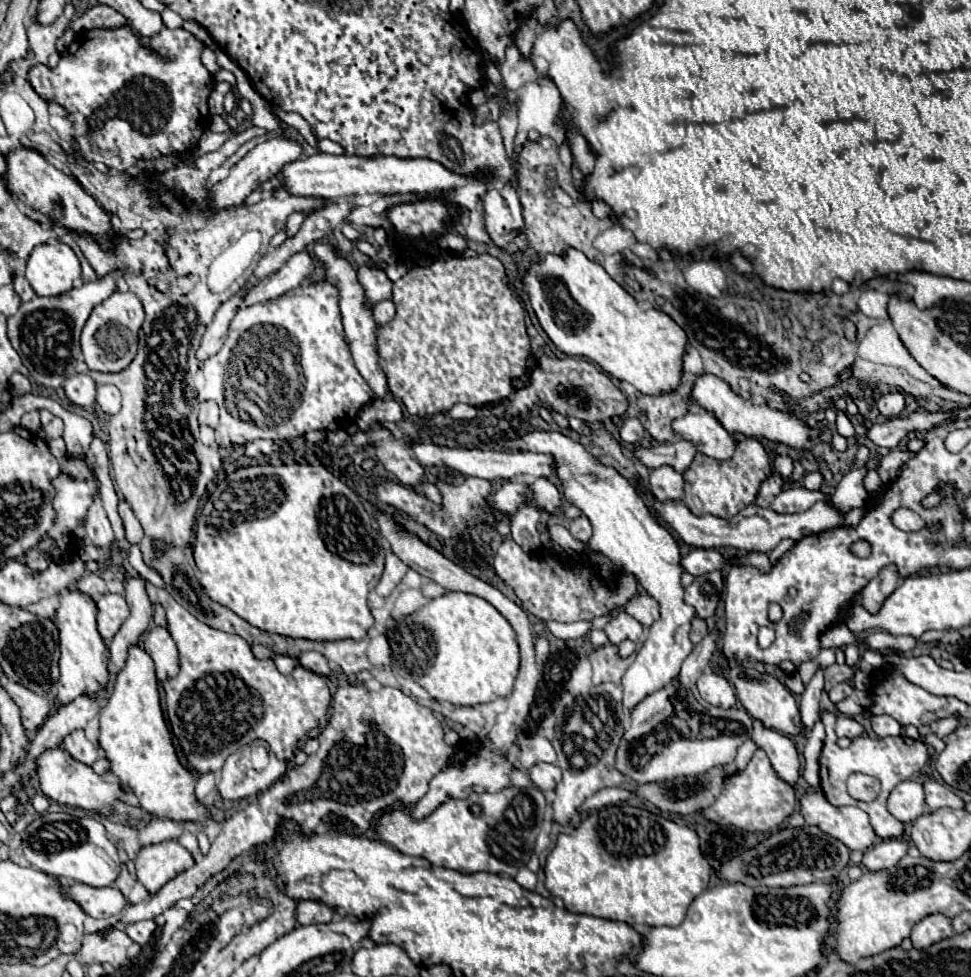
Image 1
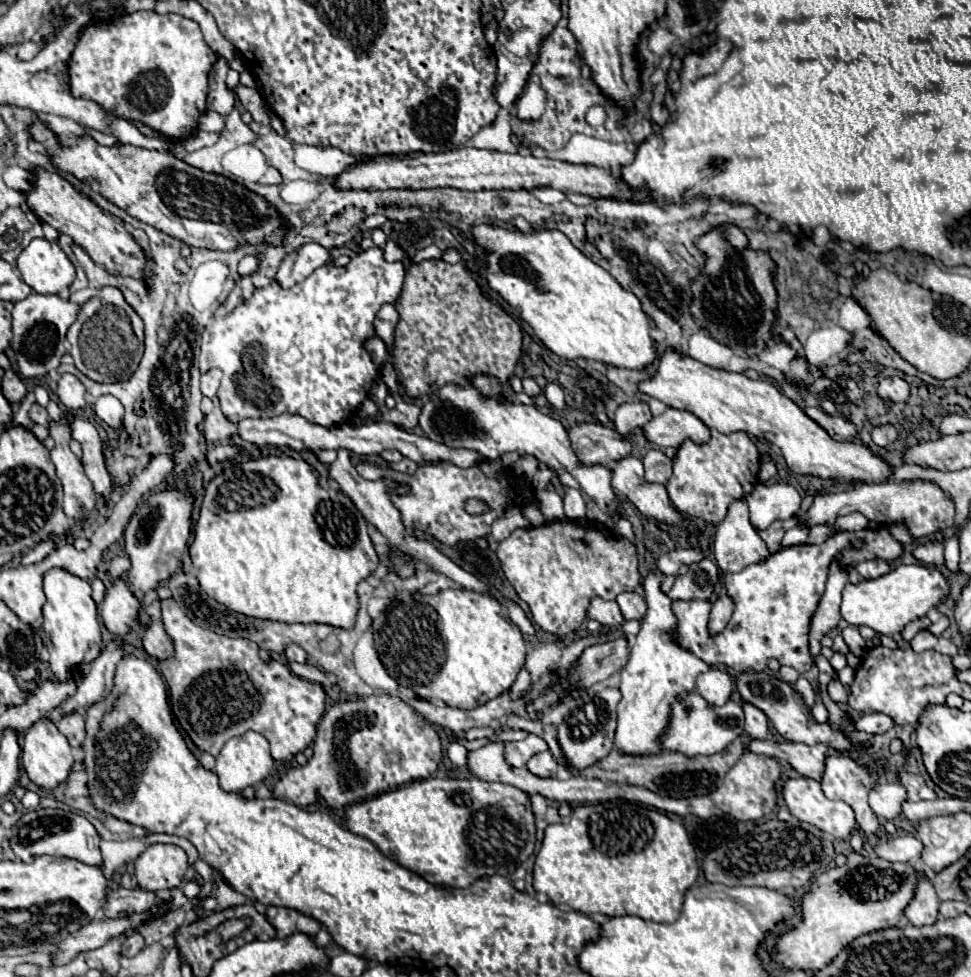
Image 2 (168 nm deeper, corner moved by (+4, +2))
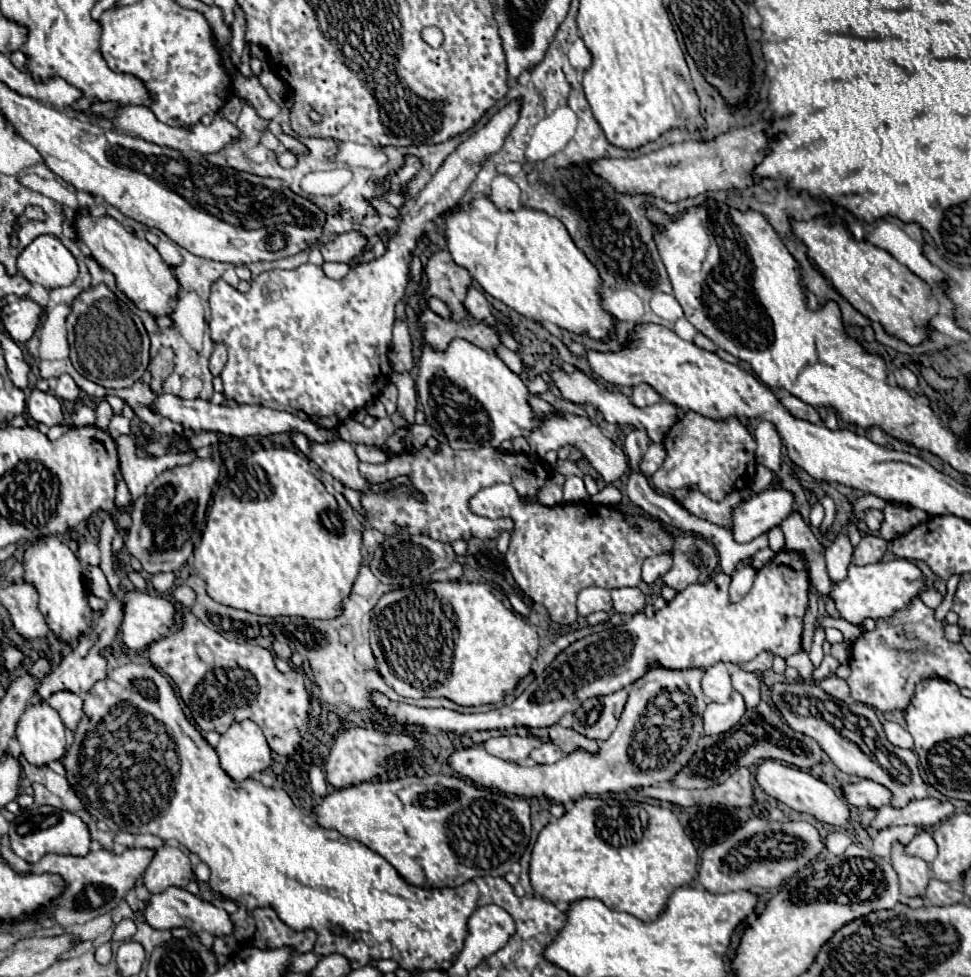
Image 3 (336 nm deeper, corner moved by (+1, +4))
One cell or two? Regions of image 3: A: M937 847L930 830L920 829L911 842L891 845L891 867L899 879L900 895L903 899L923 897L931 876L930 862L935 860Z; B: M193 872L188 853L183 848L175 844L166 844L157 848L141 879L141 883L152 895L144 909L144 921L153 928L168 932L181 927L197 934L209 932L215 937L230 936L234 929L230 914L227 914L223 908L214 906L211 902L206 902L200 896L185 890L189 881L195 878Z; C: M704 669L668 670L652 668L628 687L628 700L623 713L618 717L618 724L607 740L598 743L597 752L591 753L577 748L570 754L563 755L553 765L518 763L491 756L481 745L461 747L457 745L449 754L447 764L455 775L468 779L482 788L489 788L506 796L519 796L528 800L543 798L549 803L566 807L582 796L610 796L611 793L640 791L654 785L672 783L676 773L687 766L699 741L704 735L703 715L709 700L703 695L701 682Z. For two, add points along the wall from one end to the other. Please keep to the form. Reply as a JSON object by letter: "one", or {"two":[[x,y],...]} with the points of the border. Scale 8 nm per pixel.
{"A":{"two":[[906,844],[905,850],[908,854],[922,858],[929,863]]},"B":{"two":[[184,889],[173,885],[152,895]]},"C":"one"}

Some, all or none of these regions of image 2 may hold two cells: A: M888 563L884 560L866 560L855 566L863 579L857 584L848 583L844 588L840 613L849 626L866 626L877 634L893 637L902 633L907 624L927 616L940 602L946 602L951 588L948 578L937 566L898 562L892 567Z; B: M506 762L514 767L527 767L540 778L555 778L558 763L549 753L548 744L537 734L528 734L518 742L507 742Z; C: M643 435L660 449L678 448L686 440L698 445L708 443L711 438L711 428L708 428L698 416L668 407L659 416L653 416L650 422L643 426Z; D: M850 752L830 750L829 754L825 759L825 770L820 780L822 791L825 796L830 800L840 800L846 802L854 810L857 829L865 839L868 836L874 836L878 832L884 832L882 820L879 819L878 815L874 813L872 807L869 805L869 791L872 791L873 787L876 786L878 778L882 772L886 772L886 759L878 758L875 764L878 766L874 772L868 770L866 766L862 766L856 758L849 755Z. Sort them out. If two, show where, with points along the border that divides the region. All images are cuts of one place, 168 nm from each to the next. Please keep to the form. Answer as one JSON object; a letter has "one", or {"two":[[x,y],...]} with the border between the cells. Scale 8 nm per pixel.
{"A":{"two":[[893,567],[878,577],[863,579]]},"B":{"two":[[548,751],[544,750],[536,753],[526,763],[527,766]]},"C":"one","D":"one"}

